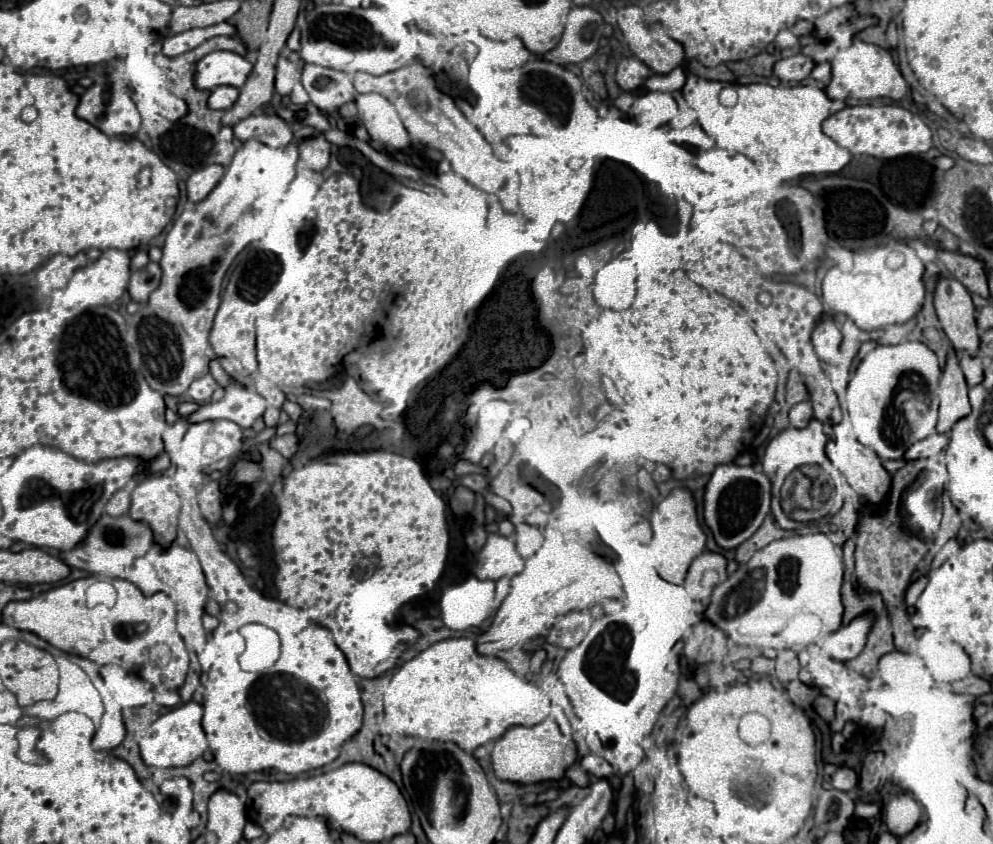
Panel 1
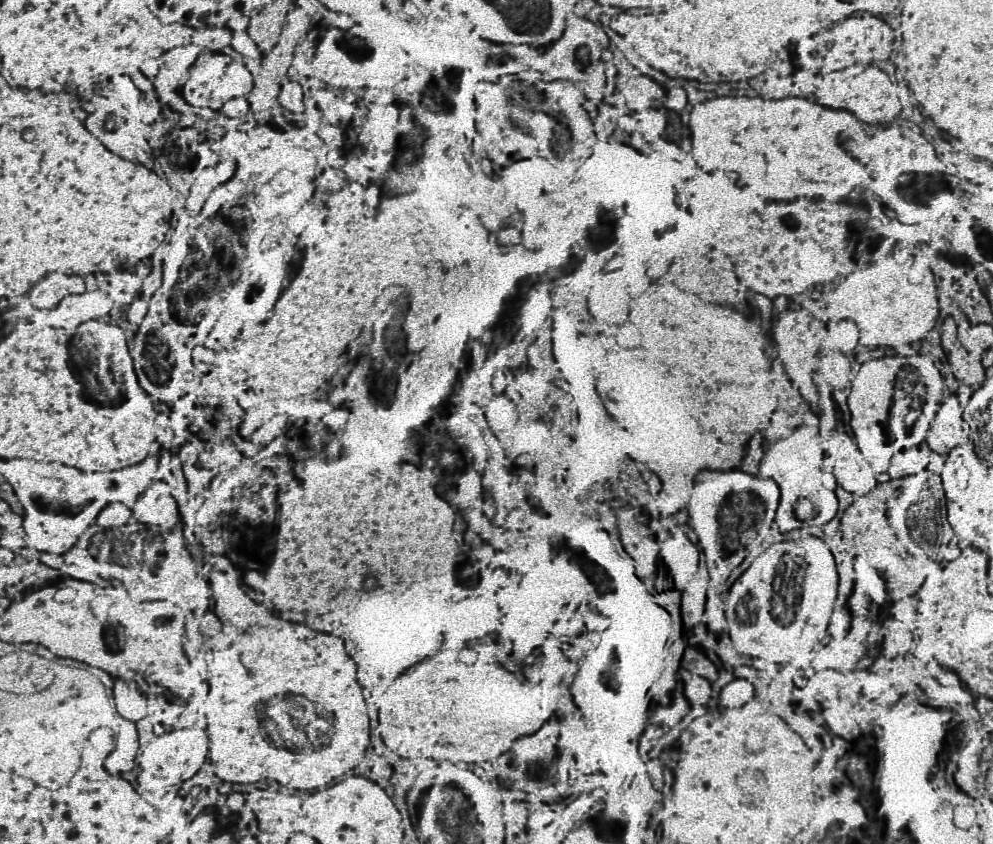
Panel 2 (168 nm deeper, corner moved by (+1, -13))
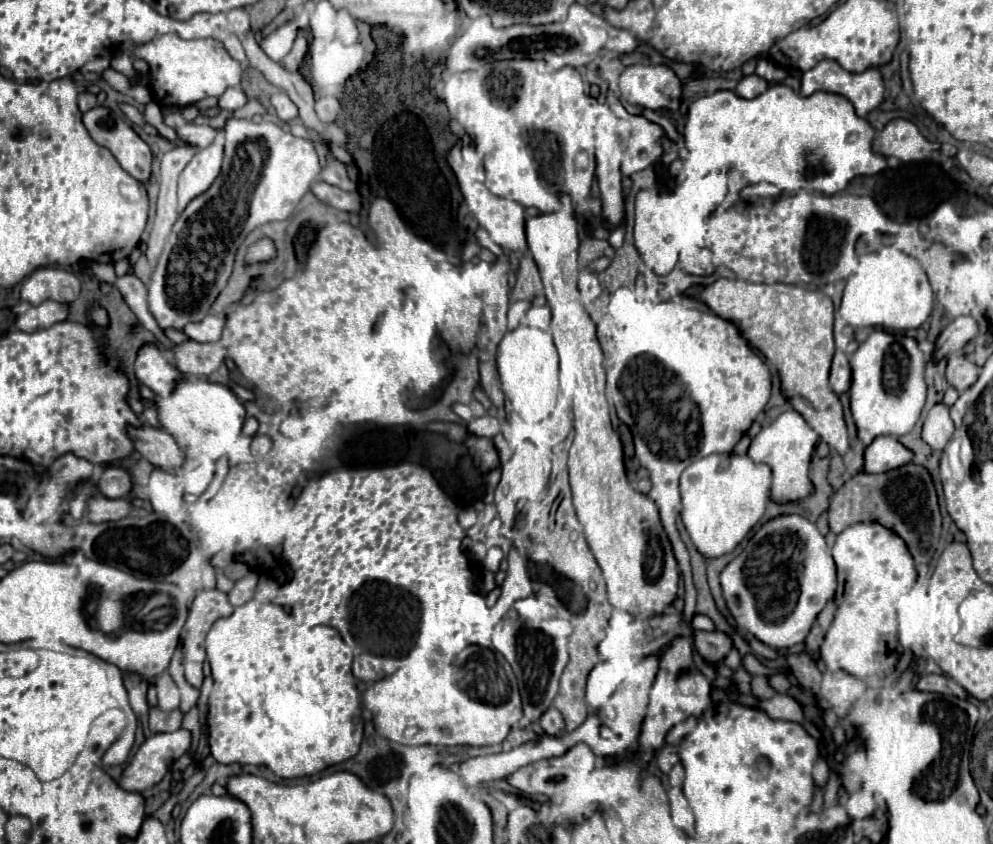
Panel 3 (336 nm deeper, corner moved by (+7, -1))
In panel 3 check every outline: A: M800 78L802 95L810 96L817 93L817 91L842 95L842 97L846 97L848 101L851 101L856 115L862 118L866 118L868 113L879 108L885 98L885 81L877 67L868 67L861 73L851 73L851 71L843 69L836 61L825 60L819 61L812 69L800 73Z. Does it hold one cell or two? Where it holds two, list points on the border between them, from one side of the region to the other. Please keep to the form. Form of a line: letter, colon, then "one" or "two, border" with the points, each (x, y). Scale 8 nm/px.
A: one

